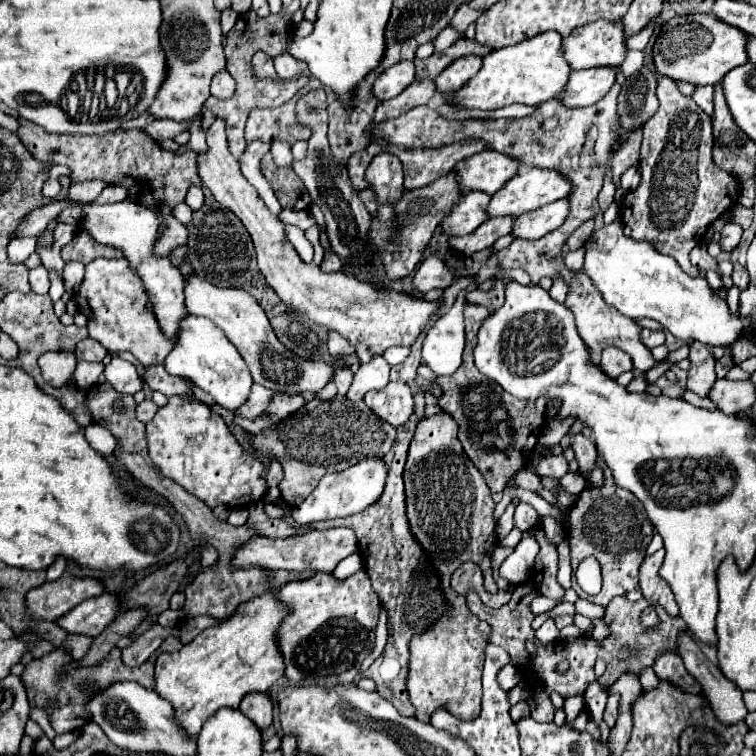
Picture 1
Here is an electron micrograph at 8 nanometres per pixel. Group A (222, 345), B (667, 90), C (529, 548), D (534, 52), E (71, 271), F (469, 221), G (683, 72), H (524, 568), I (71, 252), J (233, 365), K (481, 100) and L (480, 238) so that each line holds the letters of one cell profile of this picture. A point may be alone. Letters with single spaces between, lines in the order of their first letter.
A J
B
C H
D K
E
F
G
I
L

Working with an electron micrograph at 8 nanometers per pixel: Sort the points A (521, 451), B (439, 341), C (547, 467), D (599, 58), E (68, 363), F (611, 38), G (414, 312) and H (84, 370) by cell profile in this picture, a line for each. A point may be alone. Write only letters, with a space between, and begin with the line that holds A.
A
B
C
D F
E
G
H

